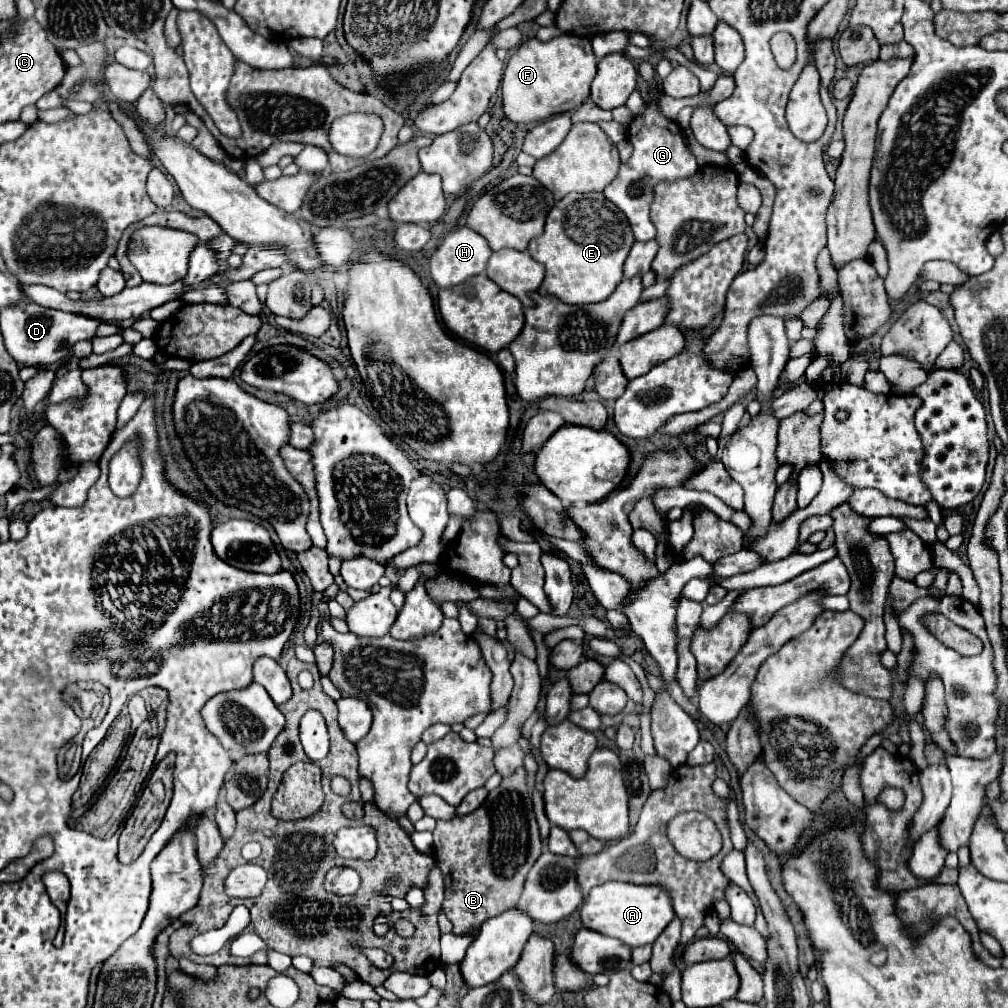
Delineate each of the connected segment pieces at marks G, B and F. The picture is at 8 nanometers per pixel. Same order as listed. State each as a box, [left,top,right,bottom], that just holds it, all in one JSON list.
[[604,104,698,242],[434,768,540,934],[502,34,596,122]]

